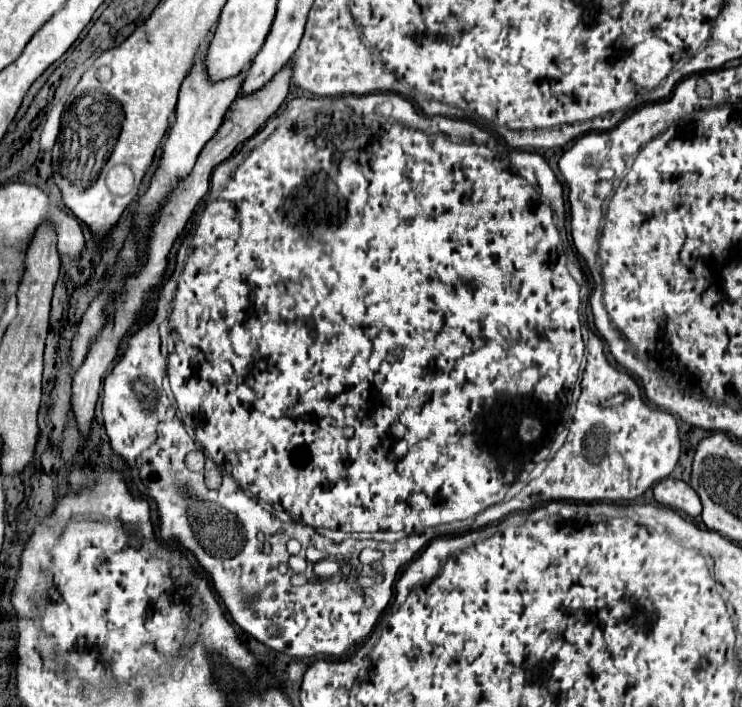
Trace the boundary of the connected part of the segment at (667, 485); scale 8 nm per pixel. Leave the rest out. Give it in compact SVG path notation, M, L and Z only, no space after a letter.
M665 478L661 480L655 488L655 500L659 504L671 506L687 516L699 516L701 514L701 500L697 496L697 492L683 480L675 480L675 478Z

